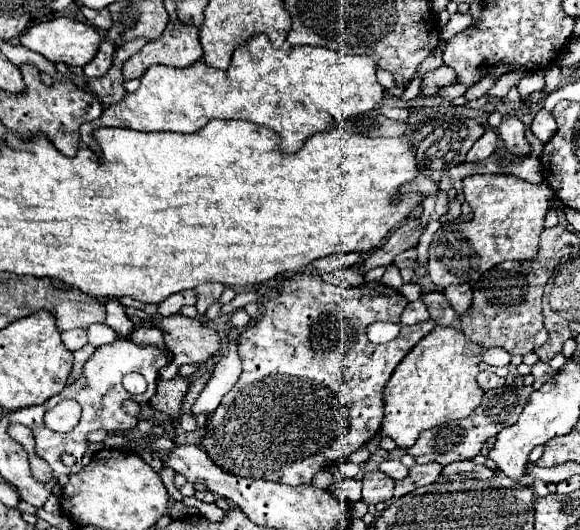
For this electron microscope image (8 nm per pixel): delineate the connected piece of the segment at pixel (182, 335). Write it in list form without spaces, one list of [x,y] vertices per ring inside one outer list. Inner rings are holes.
[[[176,313],[164,319],[146,319],[146,321],[134,319],[134,317],[128,317],[128,319],[132,319],[136,325],[152,323],[164,333],[164,341],[174,357],[172,357],[172,363],[160,369],[162,379],[170,379],[172,375],[176,375],[178,367],[184,363],[202,365],[222,345],[220,335],[214,329],[202,325],[198,317],[186,317],[182,313]]]

